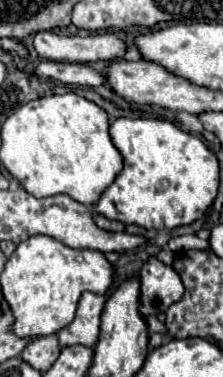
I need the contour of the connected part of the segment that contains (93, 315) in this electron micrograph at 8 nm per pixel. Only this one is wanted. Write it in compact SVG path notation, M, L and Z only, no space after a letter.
M83 293L75 319L57 333L61 347L69 345L85 345L85 347L95 347L97 337L99 337L99 323L101 323L101 313L103 313L105 297L95 295L95 293Z

